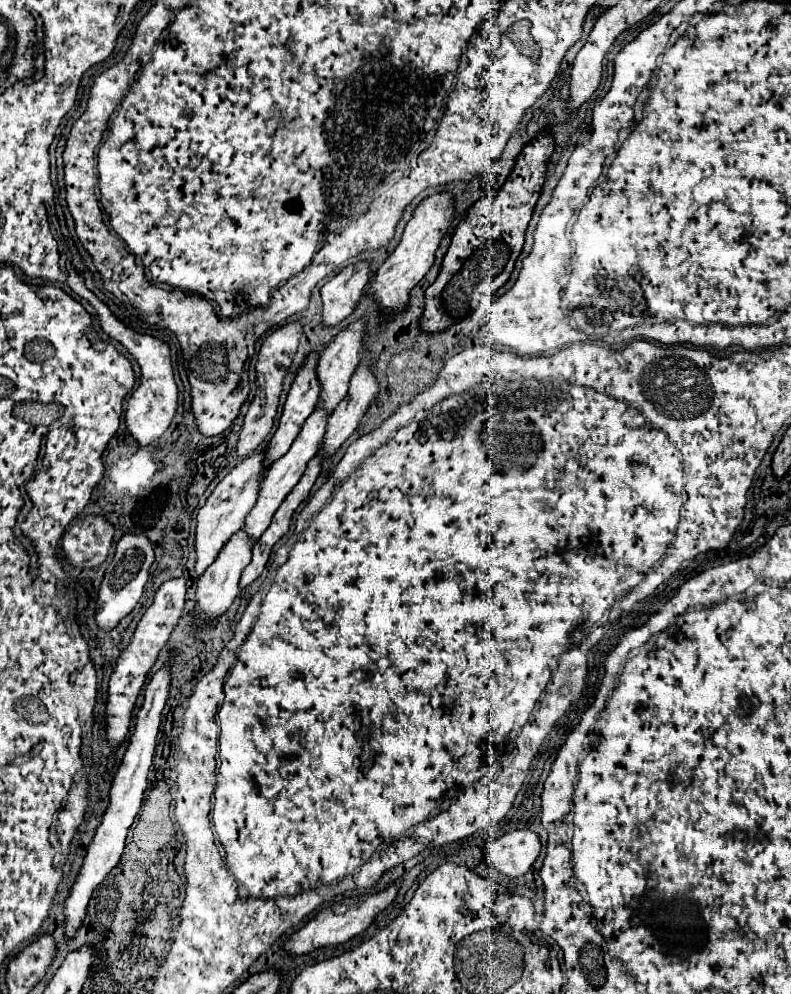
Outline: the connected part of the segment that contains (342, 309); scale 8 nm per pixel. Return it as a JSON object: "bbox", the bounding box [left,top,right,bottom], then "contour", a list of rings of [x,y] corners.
{"bbox":[322,260,372,326],"contour":[[[360,260],[356,264],[344,266],[330,282],[322,286],[322,322],[332,326],[344,320],[356,306],[358,298],[362,296],[364,286],[372,278],[370,270],[372,260]]]}

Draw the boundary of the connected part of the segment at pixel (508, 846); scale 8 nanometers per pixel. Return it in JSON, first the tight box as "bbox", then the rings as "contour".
{"bbox":[484,830,540,878],"contour":[[[516,830],[492,840],[484,854],[494,870],[510,878],[518,878],[526,874],[538,858],[540,838],[530,830]]]}

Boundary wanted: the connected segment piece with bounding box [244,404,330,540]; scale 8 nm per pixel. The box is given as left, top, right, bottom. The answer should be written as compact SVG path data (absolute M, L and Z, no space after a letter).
M318 404L316 410L306 418L306 424L302 426L302 430L300 430L298 438L294 440L292 448L268 468L268 474L266 474L262 486L260 486L258 502L256 502L256 506L252 508L252 512L246 516L246 524L244 524L244 530L246 530L254 540L258 540L258 538L262 536L262 532L268 528L274 512L278 510L278 506L282 504L282 500L292 492L292 488L298 484L298 480L302 478L302 472L306 470L306 464L316 456L318 444L322 442L322 436L326 434L326 420L328 420L328 418L330 418L330 414L322 408L322 404Z

